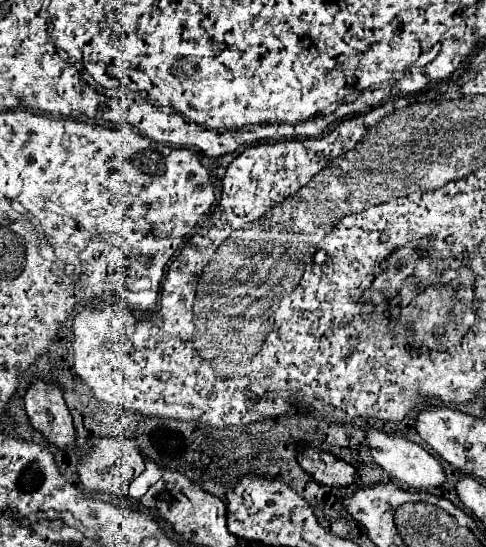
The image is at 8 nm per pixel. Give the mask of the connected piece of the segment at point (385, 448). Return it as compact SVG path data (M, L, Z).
M376 428L366 430L366 442L370 446L370 452L372 452L372 458L376 460L376 464L384 472L388 472L396 482L400 482L408 488L416 488L416 490L420 490L420 488L438 488L446 480L440 462L428 450L418 446L416 442L410 442L406 438L400 438L400 436L388 436L388 434L384 434Z

